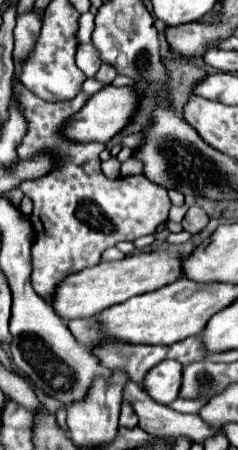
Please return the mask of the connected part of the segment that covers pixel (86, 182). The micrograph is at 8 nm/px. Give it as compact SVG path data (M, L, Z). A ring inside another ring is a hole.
M17 86L17 92L19 106L29 122L29 130L17 148L19 158L29 160L43 152L51 152L57 158L53 172L19 184L23 194L33 200L33 214L29 216L35 230L35 242L31 246L31 284L41 298L51 302L51 290L55 290L67 274L95 266L105 248L153 234L159 224L167 222L171 202L165 188L155 186L141 174L117 180L105 178L99 160L99 152L106 149L105 143L77 144L59 136L61 126L71 114L81 110L89 98L87 94L77 94L73 100L45 102L25 86Z

